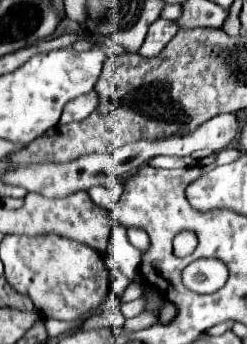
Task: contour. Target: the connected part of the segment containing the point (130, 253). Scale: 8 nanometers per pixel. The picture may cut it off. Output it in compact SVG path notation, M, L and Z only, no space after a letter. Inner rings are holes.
M116 220L112 224L112 234L110 234L110 252L118 260L118 270L128 280L134 280L134 276L138 274L138 266L140 266L142 252L128 242L126 228L120 226L120 224L116 224Z

